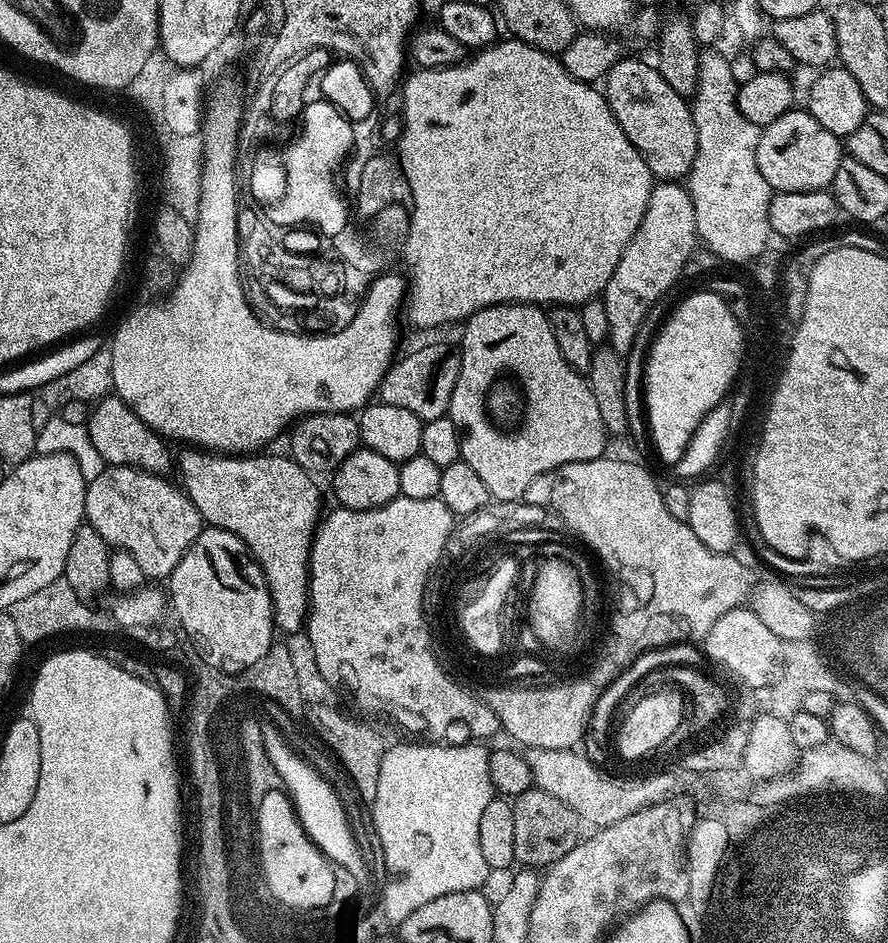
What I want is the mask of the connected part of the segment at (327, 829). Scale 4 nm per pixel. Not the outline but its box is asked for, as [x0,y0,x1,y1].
[263,723,366,878]

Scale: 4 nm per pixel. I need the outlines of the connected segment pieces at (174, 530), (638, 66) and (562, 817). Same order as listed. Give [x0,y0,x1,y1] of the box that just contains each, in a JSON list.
[[84,464,206,582],[602,58,698,182],[513,787,582,868]]

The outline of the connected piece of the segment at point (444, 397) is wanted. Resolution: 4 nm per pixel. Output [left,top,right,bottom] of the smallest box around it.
[378,344,460,420]

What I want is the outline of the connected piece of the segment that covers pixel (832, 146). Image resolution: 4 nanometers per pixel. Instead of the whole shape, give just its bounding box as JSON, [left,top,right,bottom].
[756,110,841,192]

